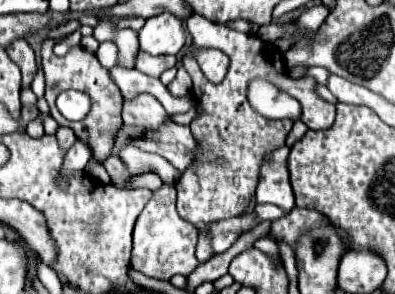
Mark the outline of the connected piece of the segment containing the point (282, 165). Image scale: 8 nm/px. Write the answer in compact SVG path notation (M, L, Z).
M282 146L264 162L262 178L256 190L256 204L276 204L284 210L294 208L294 192L286 170L288 154L290 146Z

